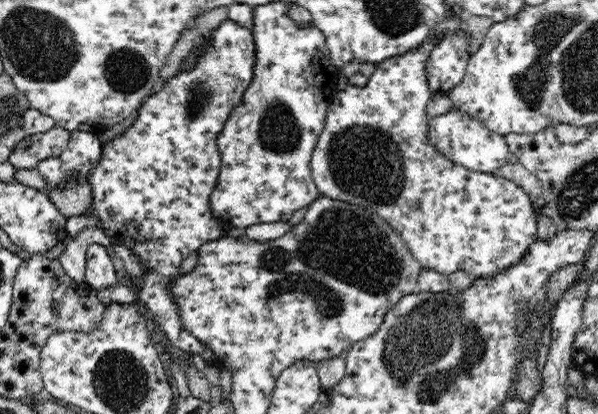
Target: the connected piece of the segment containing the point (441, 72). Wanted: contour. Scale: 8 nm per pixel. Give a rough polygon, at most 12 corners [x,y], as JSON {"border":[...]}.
{"border":[[464,29],[436,44],[426,62],[432,95],[448,95],[469,62]]}

